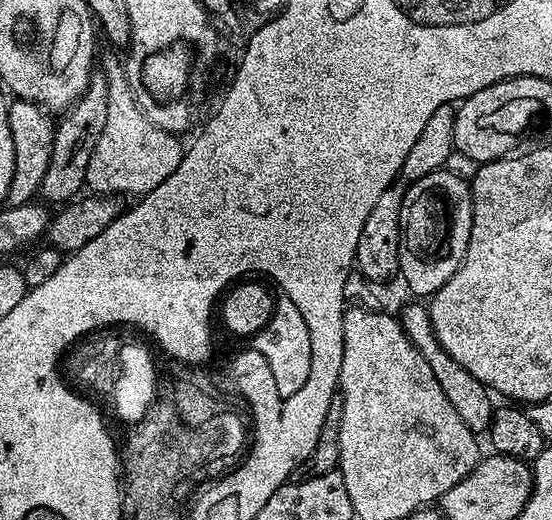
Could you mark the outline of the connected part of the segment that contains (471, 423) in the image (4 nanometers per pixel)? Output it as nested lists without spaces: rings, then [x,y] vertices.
[[[412,303],[416,304],[408,304],[401,312],[398,312],[402,330],[406,330],[410,342],[414,342],[414,346],[418,346],[422,358],[426,358],[426,362],[430,362],[430,370],[434,370],[434,378],[438,378],[438,386],[442,386],[442,394],[446,394],[450,406],[454,406],[458,418],[462,418],[462,422],[466,422],[466,426],[472,432],[487,433],[494,411],[493,393],[482,382],[478,382],[478,378],[474,378],[472,374],[462,370],[462,366],[458,366],[458,362],[454,362],[454,358],[450,358],[450,354],[446,354],[446,350],[442,350],[442,346],[434,334],[434,326],[430,322],[427,303]]]

